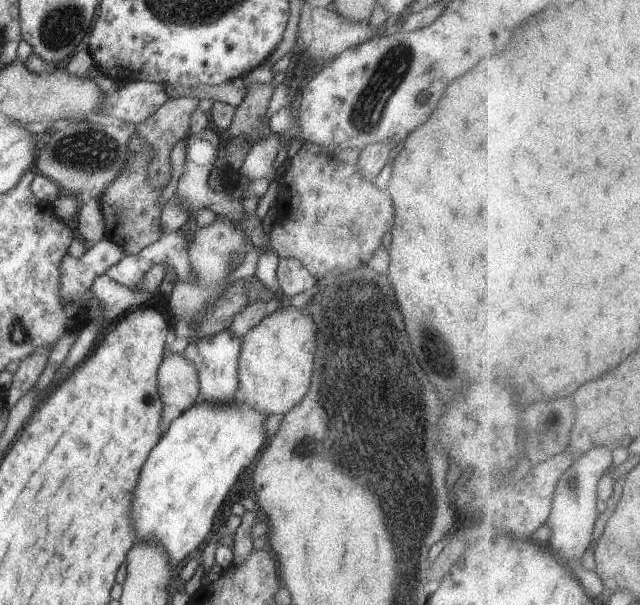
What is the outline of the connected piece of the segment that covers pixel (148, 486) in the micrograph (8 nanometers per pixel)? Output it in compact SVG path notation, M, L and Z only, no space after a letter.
M198 400L192 408L171 422L160 442L150 450L138 474L130 510L130 522L136 534L136 542L158 542L164 554L168 554L168 562L172 562L174 567L184 558L188 558L206 540L206 536L212 530L216 512L230 492L230 488L238 480L238 474L246 470L250 472L252 464L268 442L264 426L268 414L248 405L244 406L239 401L232 404L212 404Z

